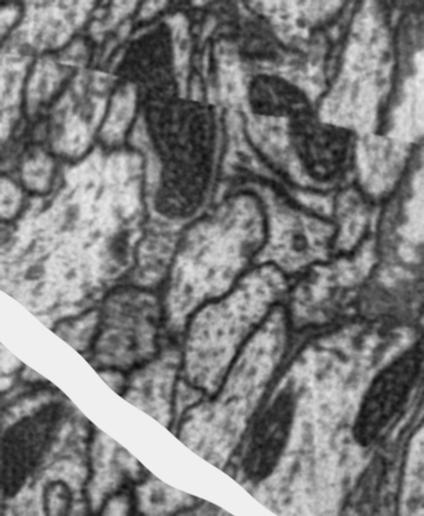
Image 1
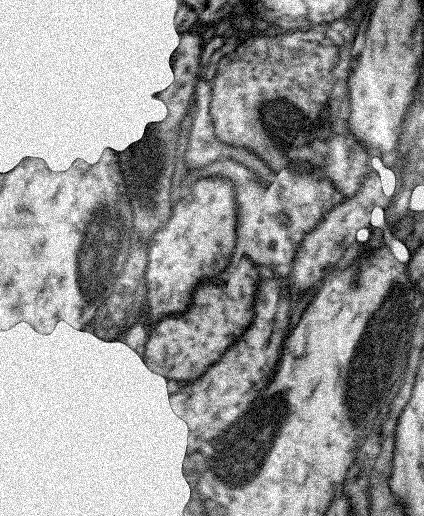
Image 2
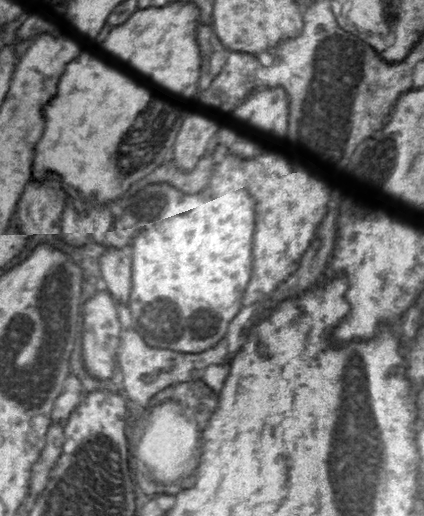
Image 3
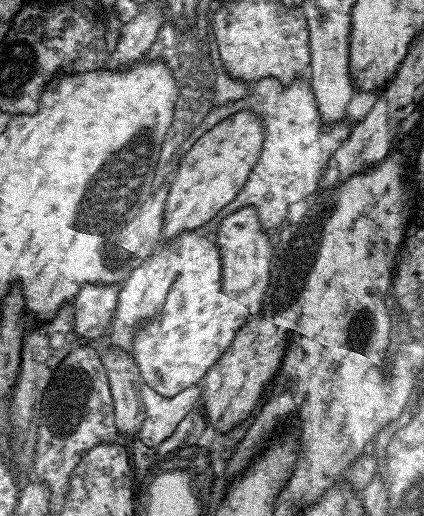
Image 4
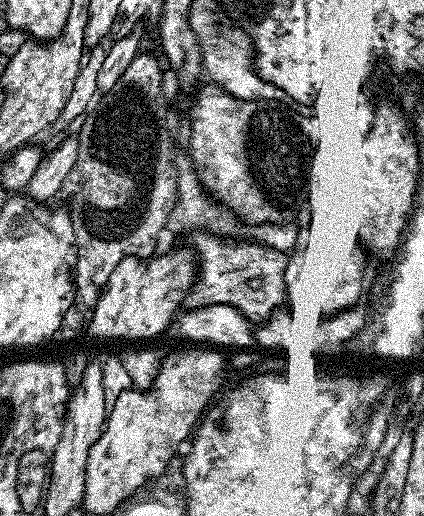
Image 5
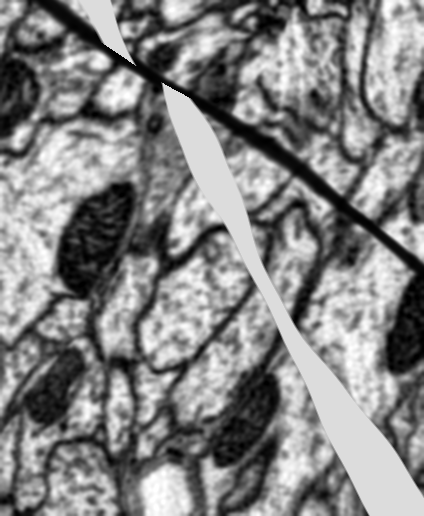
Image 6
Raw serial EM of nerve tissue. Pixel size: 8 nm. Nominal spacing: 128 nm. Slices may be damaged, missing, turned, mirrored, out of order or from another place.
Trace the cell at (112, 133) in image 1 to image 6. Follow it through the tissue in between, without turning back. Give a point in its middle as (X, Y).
(124, 87)

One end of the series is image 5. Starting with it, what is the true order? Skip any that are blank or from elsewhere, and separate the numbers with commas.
5, 1, 2, 6, 4, 3

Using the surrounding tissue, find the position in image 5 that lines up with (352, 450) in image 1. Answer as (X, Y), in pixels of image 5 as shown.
(358, 442)

